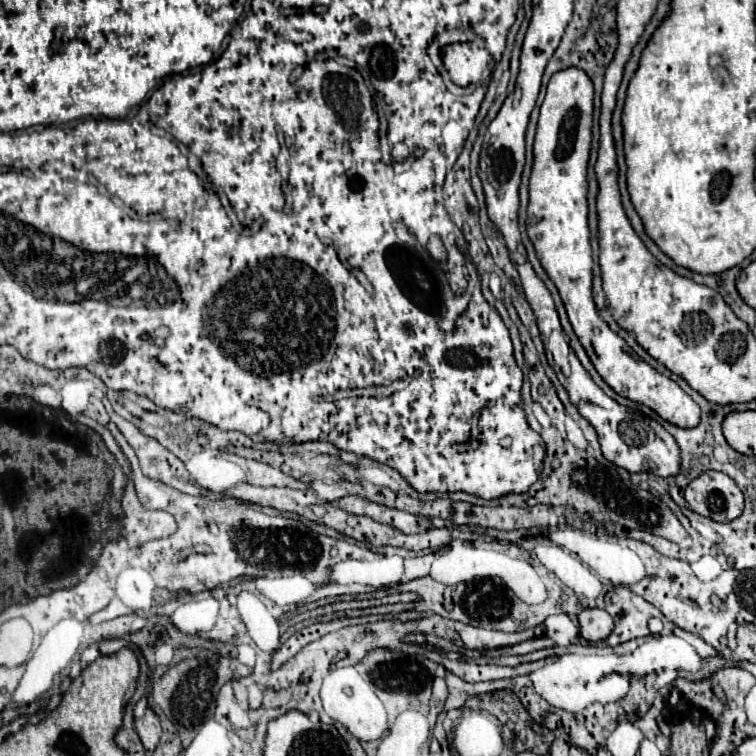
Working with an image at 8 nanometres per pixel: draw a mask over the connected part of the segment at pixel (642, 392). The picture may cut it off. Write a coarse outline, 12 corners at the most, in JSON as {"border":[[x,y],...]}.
{"border":[[550,78],[526,230],[616,394],[678,428],[698,404],[598,316],[586,166],[592,82]]}

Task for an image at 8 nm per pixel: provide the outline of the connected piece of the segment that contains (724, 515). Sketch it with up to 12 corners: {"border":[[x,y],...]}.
{"border":[[704,472],[686,488],[690,510],[732,522],[744,510],[736,482]]}

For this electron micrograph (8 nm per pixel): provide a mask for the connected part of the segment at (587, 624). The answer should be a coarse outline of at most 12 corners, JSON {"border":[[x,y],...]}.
{"border":[[602,608],[578,614],[580,636],[598,642],[610,636],[614,622]]}

